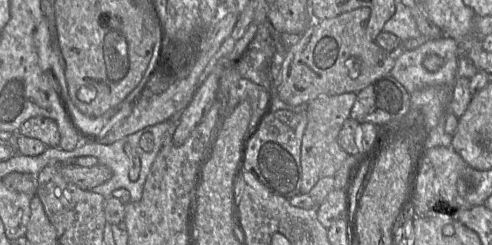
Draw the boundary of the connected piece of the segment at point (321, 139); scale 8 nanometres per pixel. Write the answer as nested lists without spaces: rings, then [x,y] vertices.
[[[353,92],[320,96],[307,104],[307,126],[301,145],[302,182],[300,193],[309,194],[315,184],[324,177],[334,177],[343,162],[348,158],[338,143],[338,134],[344,122],[350,118],[351,109],[356,101]]]

